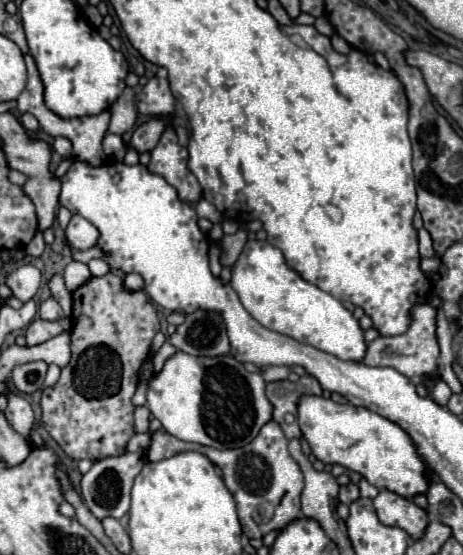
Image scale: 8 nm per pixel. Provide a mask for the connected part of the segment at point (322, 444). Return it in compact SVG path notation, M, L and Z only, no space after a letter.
M302 396L298 400L298 424L312 454L322 464L340 464L362 474L372 486L386 488L404 498L426 492L426 464L420 460L410 436L394 422L368 408L336 404L322 396Z

